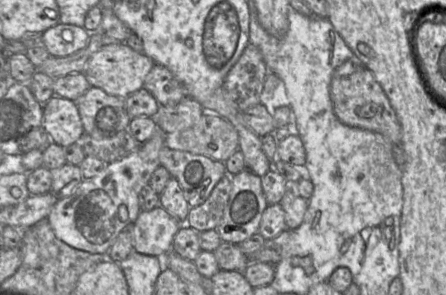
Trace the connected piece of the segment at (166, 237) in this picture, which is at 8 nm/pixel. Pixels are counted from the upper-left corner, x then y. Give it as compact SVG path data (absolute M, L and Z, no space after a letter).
M161 206L150 211L141 211L133 223L135 252L155 257L169 253L180 228L181 223Z

